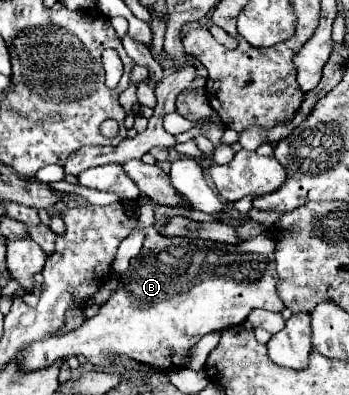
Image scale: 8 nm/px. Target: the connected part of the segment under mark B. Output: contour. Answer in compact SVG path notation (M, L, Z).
M139 213L139 229L145 229L145 245L137 257L131 259L131 267L121 277L119 289L111 295L107 303L101 305L101 311L81 323L77 329L65 335L51 335L35 343L27 343L19 349L17 367L25 373L49 367L61 359L69 357L83 357L85 361L93 363L95 367L111 369L117 355L125 355L145 365L153 365L165 371L181 369L185 363L187 351L205 335L213 331L223 331L235 325L241 325L251 309L269 309L281 311L285 305L281 303L279 295L275 293L277 271L275 271L275 257L273 247L275 241L259 235L247 241L239 241L237 245L223 245L217 241L201 241L197 237L179 237L167 239L155 235L153 231L153 213L147 215Z

